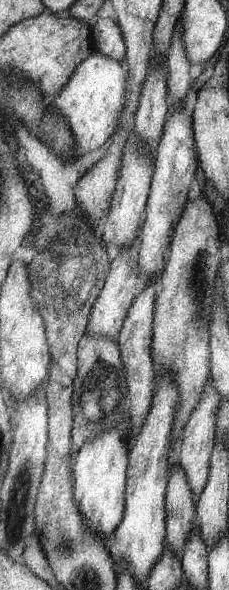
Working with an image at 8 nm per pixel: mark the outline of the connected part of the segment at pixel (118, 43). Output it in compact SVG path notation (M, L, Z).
M99 19L92 27L92 44L95 52L125 63L124 38L119 25L112 19Z

